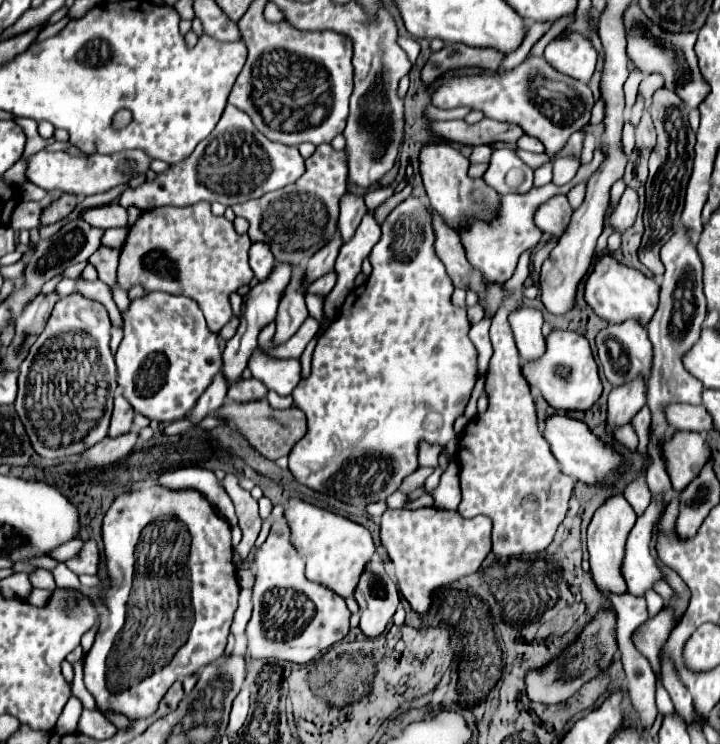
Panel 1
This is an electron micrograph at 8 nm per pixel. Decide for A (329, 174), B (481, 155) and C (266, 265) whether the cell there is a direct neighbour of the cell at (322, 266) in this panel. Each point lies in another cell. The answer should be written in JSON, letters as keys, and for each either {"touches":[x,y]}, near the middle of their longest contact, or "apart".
{"A":{"touches":[321,246]},"B":"apart","C":"apart"}

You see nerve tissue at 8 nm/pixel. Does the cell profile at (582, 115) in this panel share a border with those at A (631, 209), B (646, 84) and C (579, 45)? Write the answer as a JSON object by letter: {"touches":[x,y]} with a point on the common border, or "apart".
{"A":"apart","B":"apart","C":{"touches":[562,72]}}

